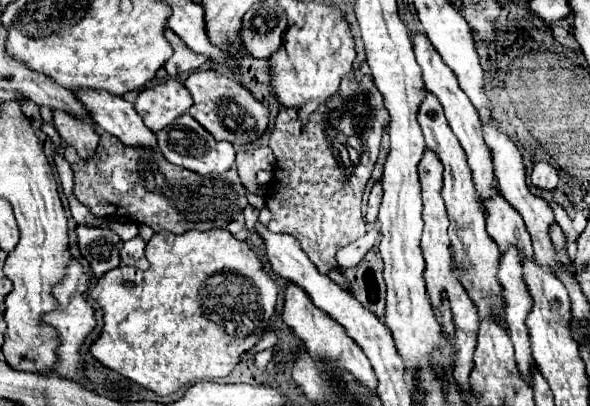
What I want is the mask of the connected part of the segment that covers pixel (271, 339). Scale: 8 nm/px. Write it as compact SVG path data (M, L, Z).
M267 330L262 339L252 348L251 351L248 351L245 354L251 354L253 356L260 351L263 351L267 348L273 347L277 342L277 335L276 332L273 330Z

